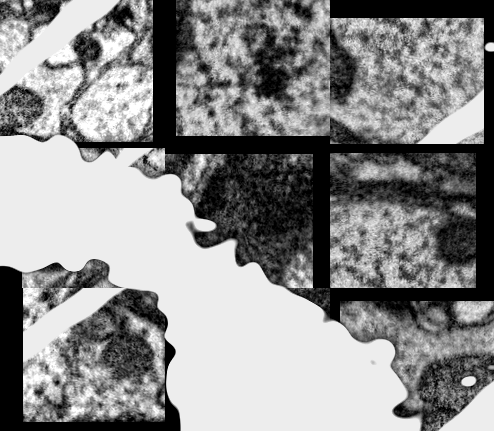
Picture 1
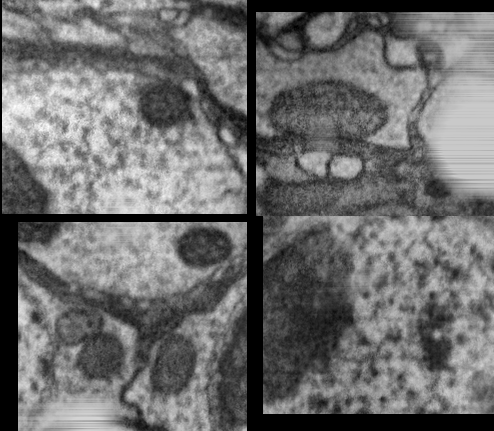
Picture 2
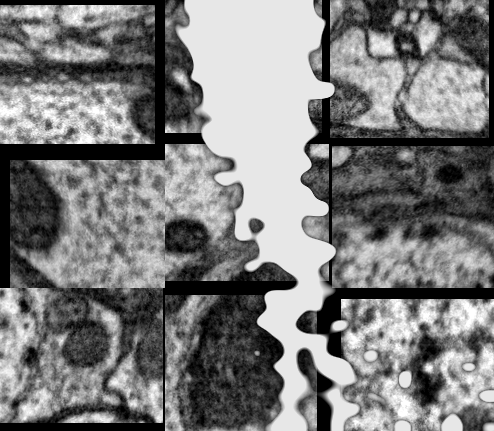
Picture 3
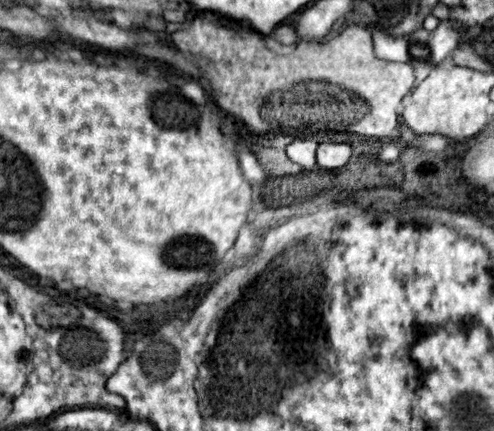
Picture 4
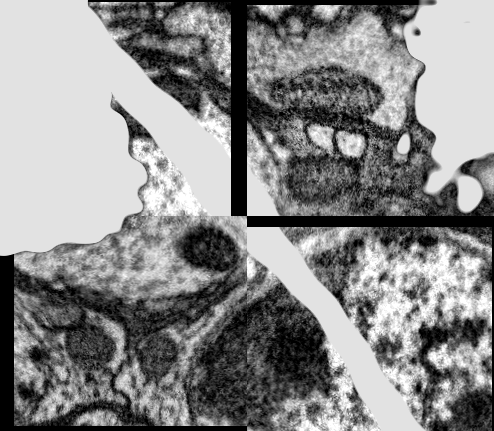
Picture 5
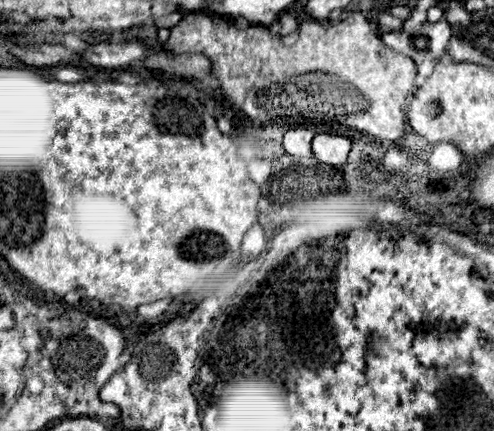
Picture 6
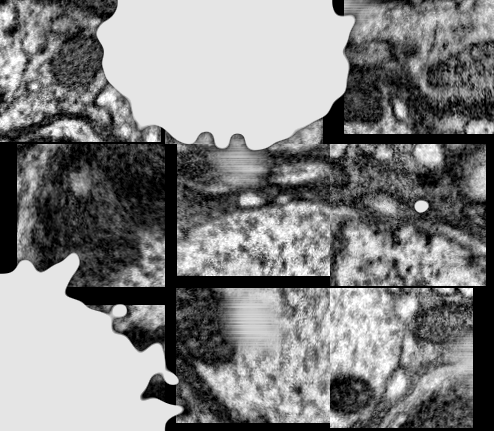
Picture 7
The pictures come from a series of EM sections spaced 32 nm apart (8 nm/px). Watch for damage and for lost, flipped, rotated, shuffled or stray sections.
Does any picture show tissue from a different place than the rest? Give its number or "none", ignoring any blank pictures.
none

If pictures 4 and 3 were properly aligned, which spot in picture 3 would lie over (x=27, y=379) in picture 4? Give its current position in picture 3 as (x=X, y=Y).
(x=30, y=383)

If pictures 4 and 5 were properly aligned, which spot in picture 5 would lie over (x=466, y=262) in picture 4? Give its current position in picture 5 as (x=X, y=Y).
(x=471, y=271)

